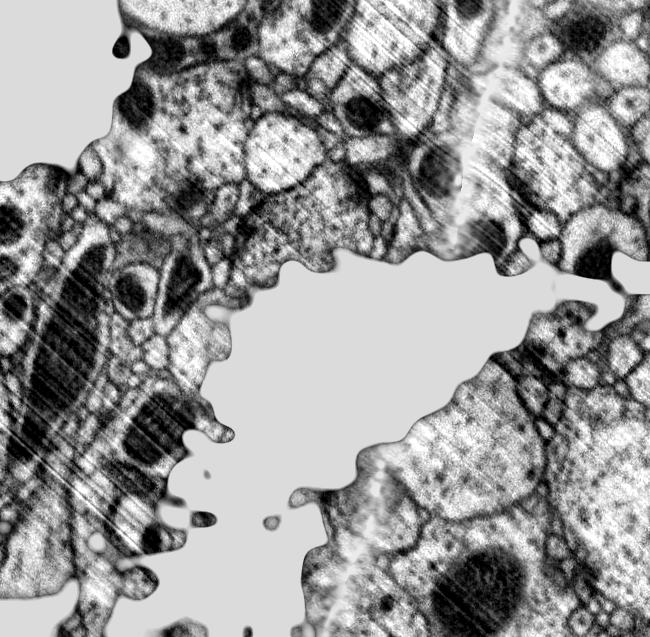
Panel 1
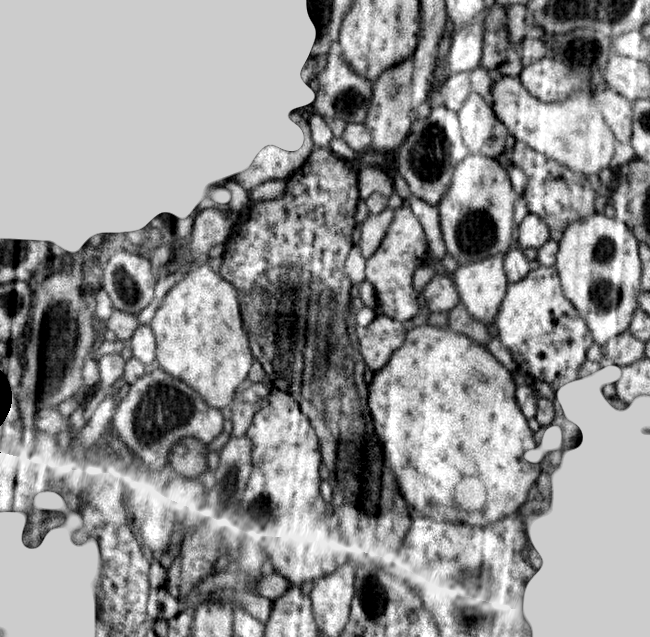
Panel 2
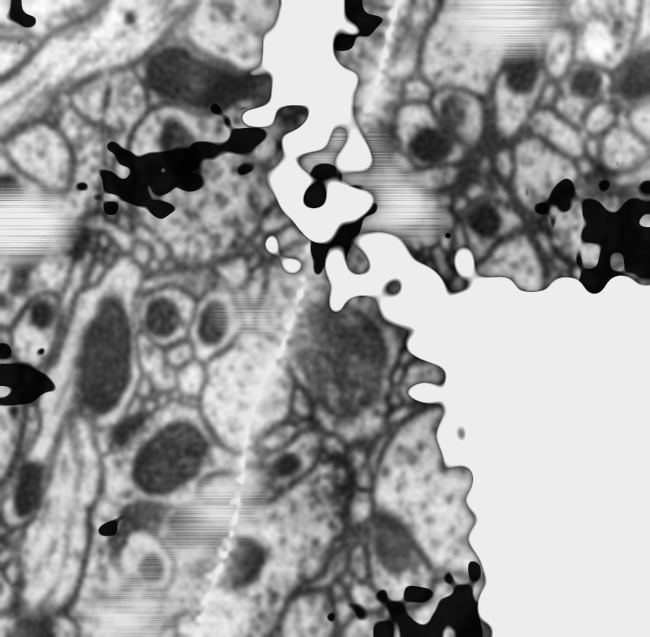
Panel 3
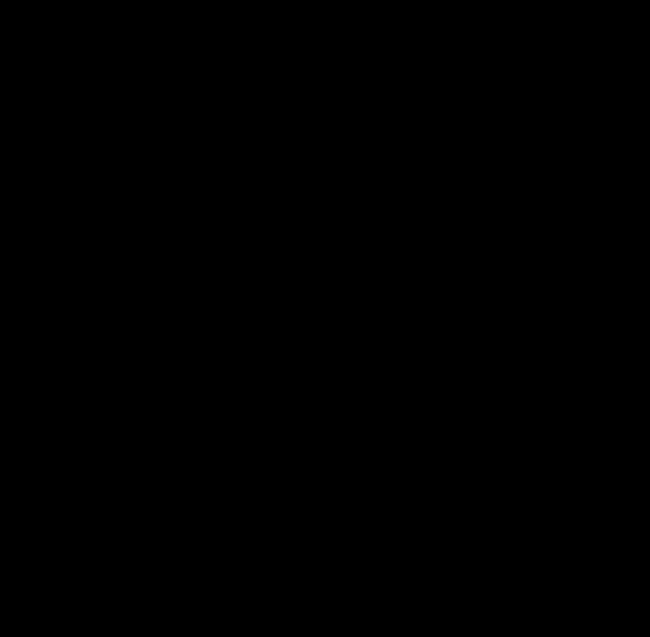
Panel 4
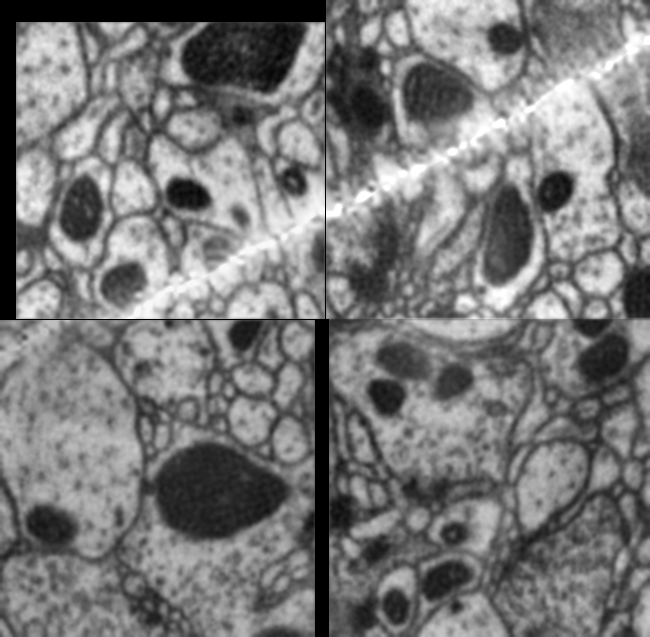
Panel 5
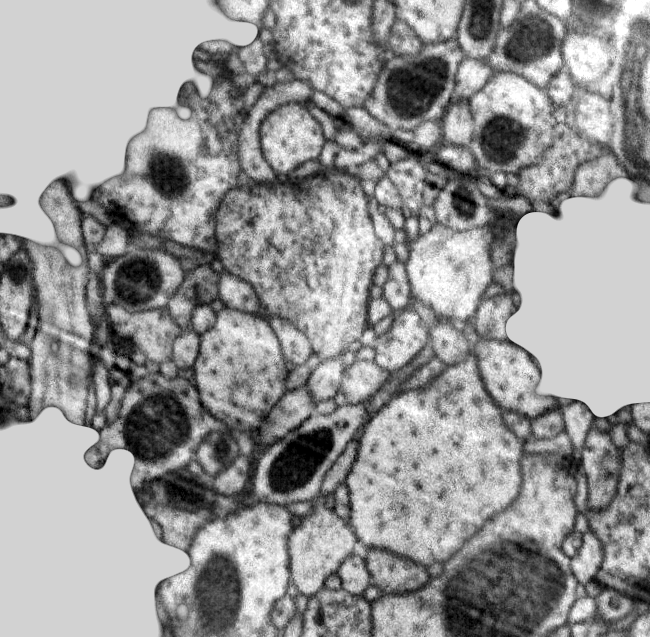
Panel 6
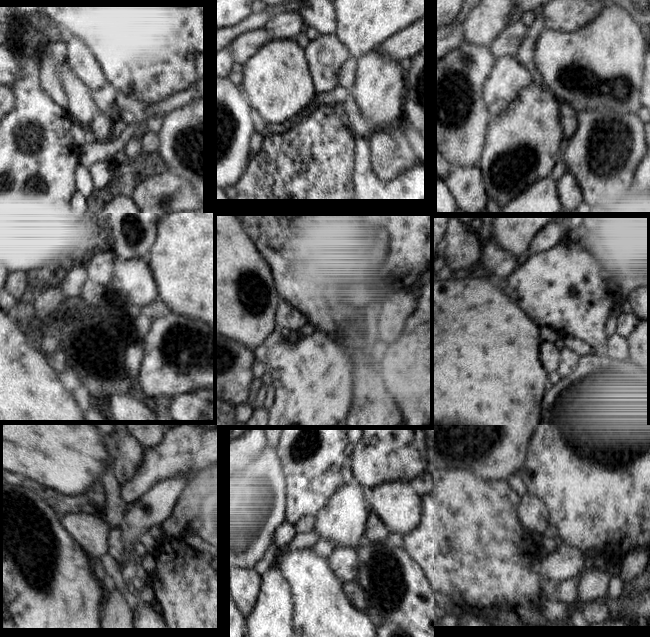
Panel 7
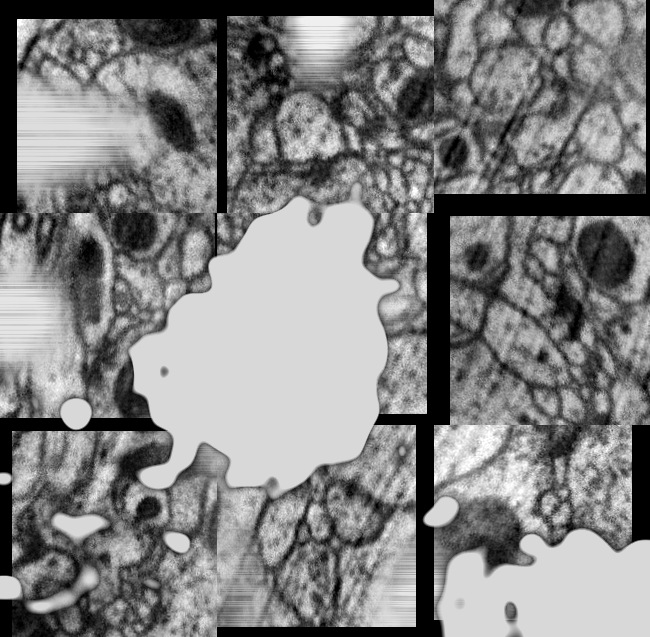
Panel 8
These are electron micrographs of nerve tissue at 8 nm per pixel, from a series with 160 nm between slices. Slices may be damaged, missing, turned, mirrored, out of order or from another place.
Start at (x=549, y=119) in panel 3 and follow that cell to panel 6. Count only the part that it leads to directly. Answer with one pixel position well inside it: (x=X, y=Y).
(x=472, y=76)

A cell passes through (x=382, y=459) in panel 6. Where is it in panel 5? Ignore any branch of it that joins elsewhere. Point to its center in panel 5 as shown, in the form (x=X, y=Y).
(x=67, y=430)

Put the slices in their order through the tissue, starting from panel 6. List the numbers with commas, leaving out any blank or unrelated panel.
6, 8, 3, 1, 2, 5, 7

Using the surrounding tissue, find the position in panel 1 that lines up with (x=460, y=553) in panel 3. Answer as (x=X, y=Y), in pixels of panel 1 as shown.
(x=449, y=504)

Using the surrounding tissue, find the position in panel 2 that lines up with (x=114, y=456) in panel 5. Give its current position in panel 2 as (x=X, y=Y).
(x=501, y=431)

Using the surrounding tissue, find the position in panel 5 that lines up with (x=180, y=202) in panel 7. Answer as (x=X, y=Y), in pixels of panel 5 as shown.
(x=451, y=578)

